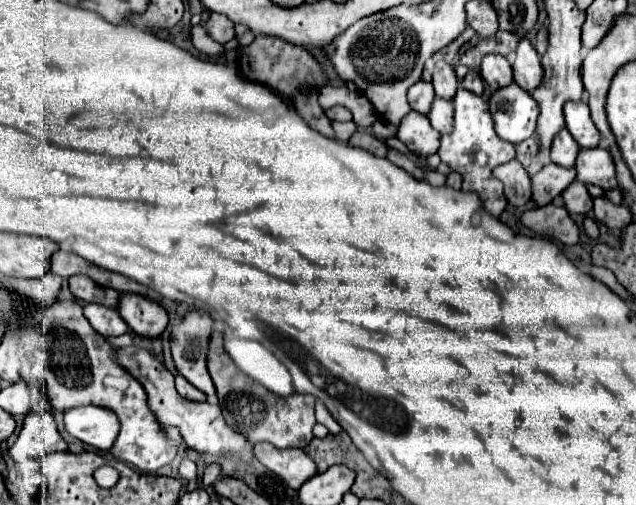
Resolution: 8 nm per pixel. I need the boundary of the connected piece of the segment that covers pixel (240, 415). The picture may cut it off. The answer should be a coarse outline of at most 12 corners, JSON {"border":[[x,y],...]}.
{"border":[[222,331],[208,371],[222,415],[252,443],[304,449],[316,399],[266,391],[234,367]]}

